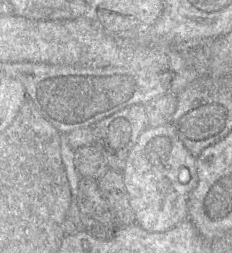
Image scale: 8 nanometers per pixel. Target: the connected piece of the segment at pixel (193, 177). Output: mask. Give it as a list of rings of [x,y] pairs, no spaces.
[[[170,126],[146,128],[139,136],[122,171],[135,223],[148,232],[165,232],[188,218],[188,199],[198,182],[197,157],[190,153]]]

